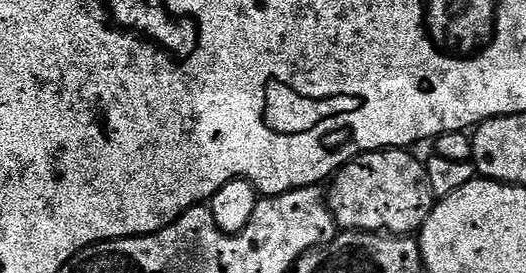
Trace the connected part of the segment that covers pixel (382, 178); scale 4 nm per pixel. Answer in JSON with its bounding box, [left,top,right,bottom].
[325,149,433,237]

